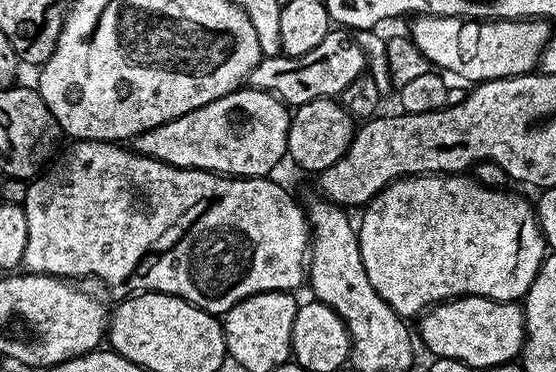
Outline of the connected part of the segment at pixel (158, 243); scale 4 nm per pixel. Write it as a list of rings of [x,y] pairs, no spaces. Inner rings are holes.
[[[73,140],[71,144],[72,146],[70,146],[60,158],[57,156],[55,160],[53,160],[51,164],[49,164],[47,168],[45,168],[43,172],[31,182],[31,184],[29,184],[28,190],[26,191],[26,199],[23,204],[24,214],[26,215],[26,251],[24,252],[22,265],[27,272],[41,273],[47,277],[63,277],[65,279],[80,279],[76,277],[97,277],[102,284],[109,285],[112,289],[128,289],[124,291],[143,291],[145,293],[169,293],[175,297],[181,297],[184,301],[188,301],[192,305],[197,305],[199,309],[204,309],[207,313],[215,313],[217,315],[228,313],[230,307],[234,307],[242,299],[246,299],[250,295],[258,295],[259,293],[265,293],[266,291],[292,293],[293,291],[296,291],[296,288],[298,288],[299,285],[303,286],[305,284],[306,258],[310,253],[310,226],[306,216],[306,209],[303,204],[300,206],[278,182],[272,181],[273,178],[271,176],[229,177],[223,173],[211,173],[205,169],[183,169],[182,167],[174,167],[170,163],[162,163],[158,159],[137,153],[136,150],[131,147],[125,147],[123,144],[110,141]]]

